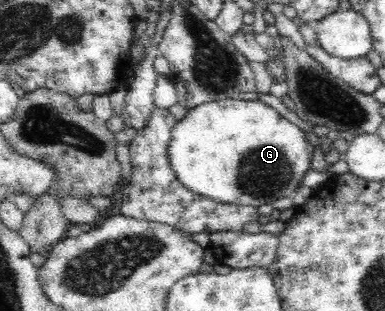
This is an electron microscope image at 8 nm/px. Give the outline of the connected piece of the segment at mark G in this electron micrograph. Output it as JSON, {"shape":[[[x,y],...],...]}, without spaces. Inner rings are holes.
{"shape":[[[227,98],[221,101],[212,101],[204,103],[190,109],[186,115],[180,119],[172,129],[171,142],[169,143],[168,153],[170,168],[174,170],[174,176],[177,177],[179,184],[183,185],[190,192],[197,193],[201,197],[209,197],[211,201],[217,201],[223,205],[251,205],[259,207],[265,204],[271,204],[273,201],[281,198],[292,198],[295,191],[301,186],[303,177],[310,171],[312,157],[307,151],[309,144],[304,132],[298,125],[295,125],[284,118],[277,108],[273,108],[270,103],[263,102],[263,98],[257,100],[241,100],[237,98]]]}

